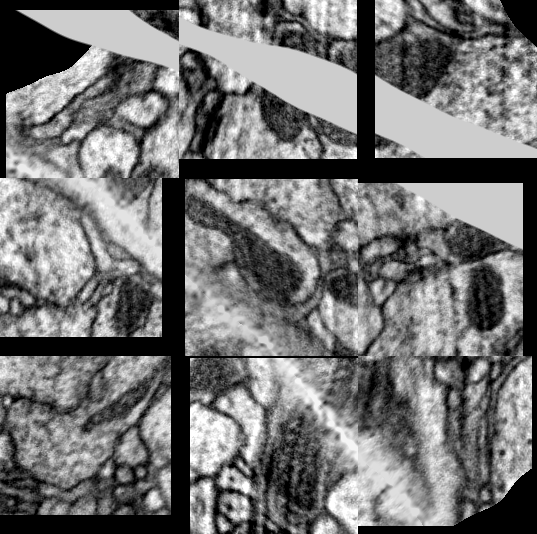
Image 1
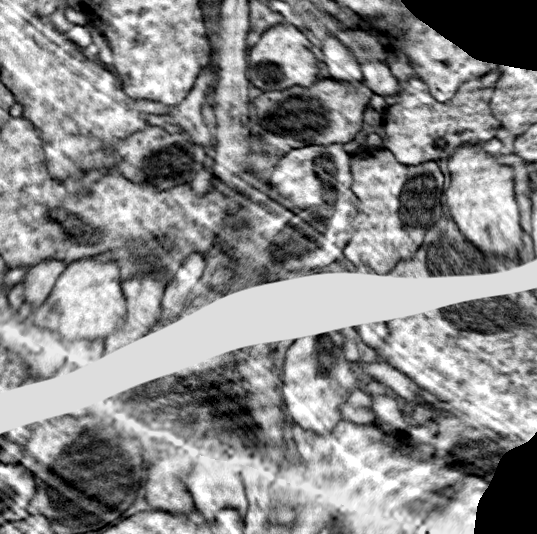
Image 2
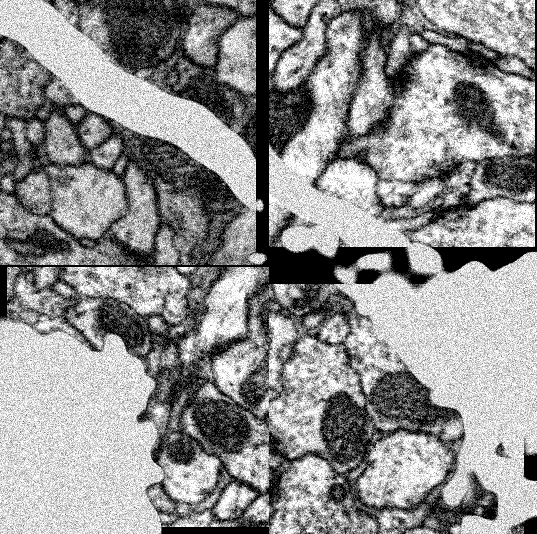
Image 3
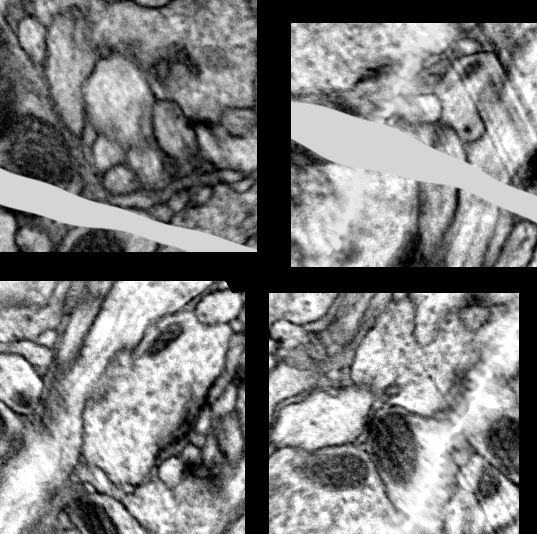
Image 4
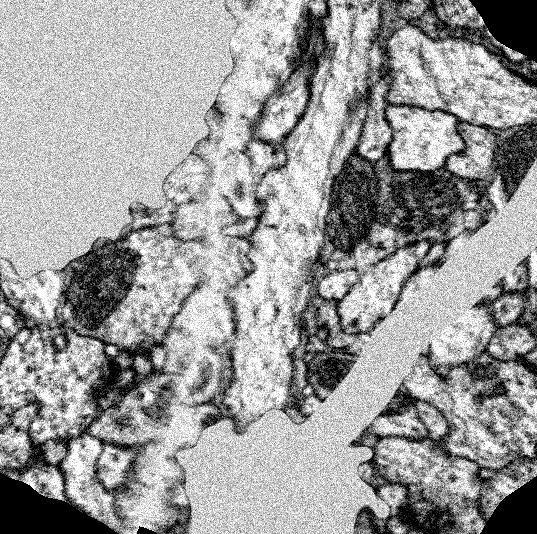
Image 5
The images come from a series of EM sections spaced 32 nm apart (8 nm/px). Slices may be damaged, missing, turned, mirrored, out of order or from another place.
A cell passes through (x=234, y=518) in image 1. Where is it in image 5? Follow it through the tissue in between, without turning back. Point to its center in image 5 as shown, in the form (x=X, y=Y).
(x=516, y=278)

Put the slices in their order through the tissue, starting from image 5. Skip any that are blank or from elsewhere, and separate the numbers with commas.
5, 4, 3, 2, 1

